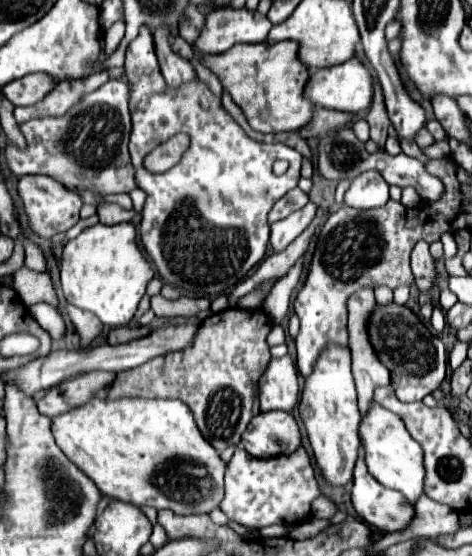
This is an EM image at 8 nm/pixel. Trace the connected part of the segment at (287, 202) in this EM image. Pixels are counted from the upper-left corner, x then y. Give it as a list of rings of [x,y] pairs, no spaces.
[[[294,188],[294,190],[290,190],[286,196],[282,196],[278,204],[274,204],[274,208],[272,208],[270,214],[268,214],[268,222],[270,222],[270,224],[272,224],[272,222],[278,222],[278,220],[286,218],[288,214],[304,208],[306,204],[308,204],[308,194],[304,194],[300,188]]]

